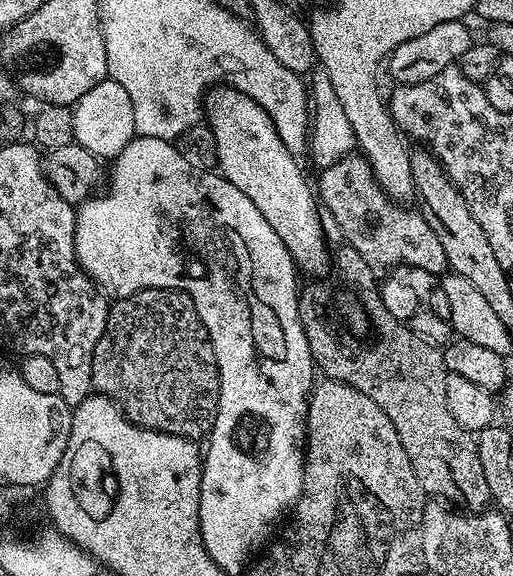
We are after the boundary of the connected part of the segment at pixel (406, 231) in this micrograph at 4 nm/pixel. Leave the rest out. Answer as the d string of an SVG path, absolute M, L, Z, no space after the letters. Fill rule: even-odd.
M363 154L345 155L329 167L324 168L320 174L321 180L315 183L315 191L324 210L335 219L340 231L340 238L348 246L355 248L359 257L363 257L363 261L367 261L369 267L380 269L380 267L405 266L406 269L423 269L435 276L440 276L448 268L447 253L443 253L443 245L439 241L439 237L435 237L435 233L431 229L431 225L427 225L424 215L420 210L413 208L412 211L409 205L402 205L398 200L392 199L373 176L371 165Z

